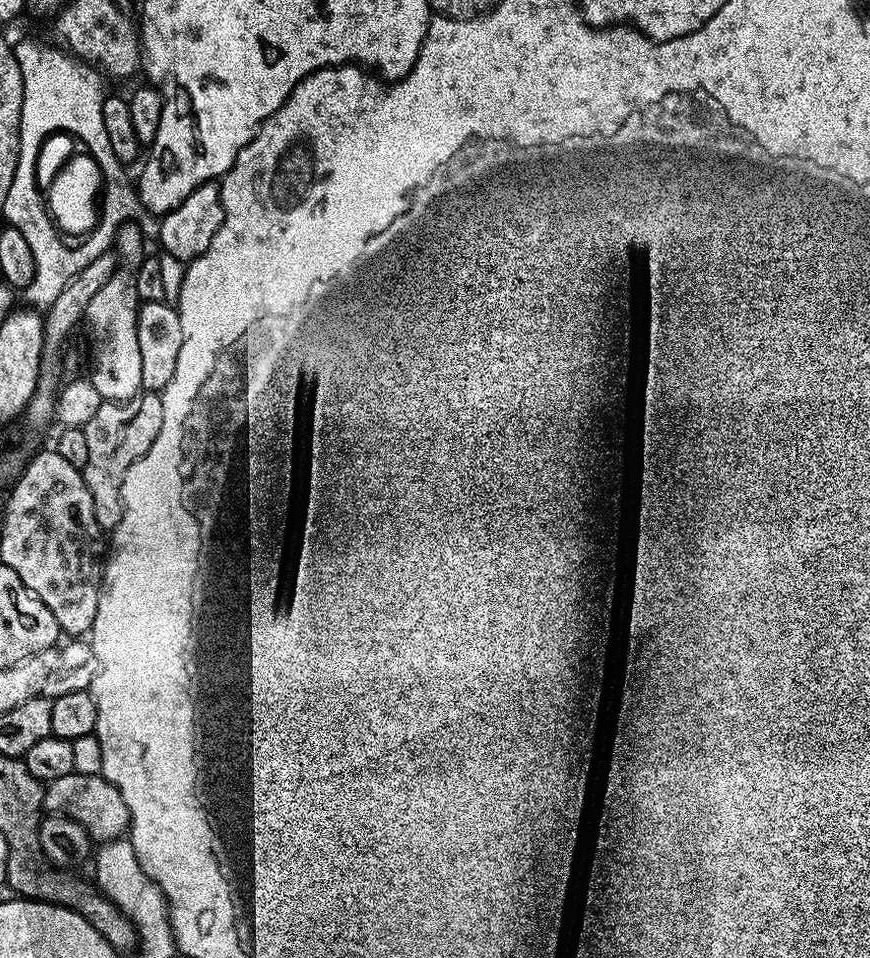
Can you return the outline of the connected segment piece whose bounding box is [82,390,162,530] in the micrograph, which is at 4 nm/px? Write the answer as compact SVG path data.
M141 391L130 400L102 402L98 406L98 414L86 422L86 462L82 469L86 490L90 490L92 510L97 525L101 529L115 530L120 521L122 510L120 491L124 475L130 466L144 456L146 450L158 438L158 430L162 426L162 402L155 392Z

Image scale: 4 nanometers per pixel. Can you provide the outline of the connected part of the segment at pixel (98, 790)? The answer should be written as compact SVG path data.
M76 771L66 774L66 778L47 781L44 789L44 807L49 813L63 814L74 818L96 842L112 842L115 836L129 831L130 817L122 794L103 775L91 776Z

